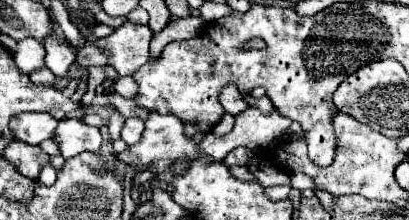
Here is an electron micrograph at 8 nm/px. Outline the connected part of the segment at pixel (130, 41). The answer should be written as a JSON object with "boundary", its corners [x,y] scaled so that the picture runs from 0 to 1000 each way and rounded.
{"boundary":[[[301,105],[276,132],[271,159],[232,177],[227,205],[257,241],[262,295],[276,295],[291,341],[325,341],[345,295],[364,277],[369,141],[359,114]]]}

